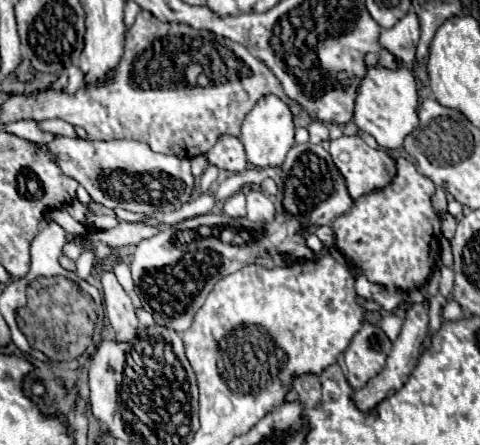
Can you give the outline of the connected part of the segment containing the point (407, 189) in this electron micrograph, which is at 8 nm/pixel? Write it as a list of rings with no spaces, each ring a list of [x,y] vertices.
[[[392,155],[392,159],[396,161],[396,177],[392,183],[356,199],[350,213],[332,221],[332,231],[336,247],[368,281],[380,283],[386,289],[398,287],[410,291],[422,287],[436,267],[436,261],[430,257],[432,237],[440,235],[440,217],[430,203],[436,185],[418,173],[410,159],[400,155]]]

